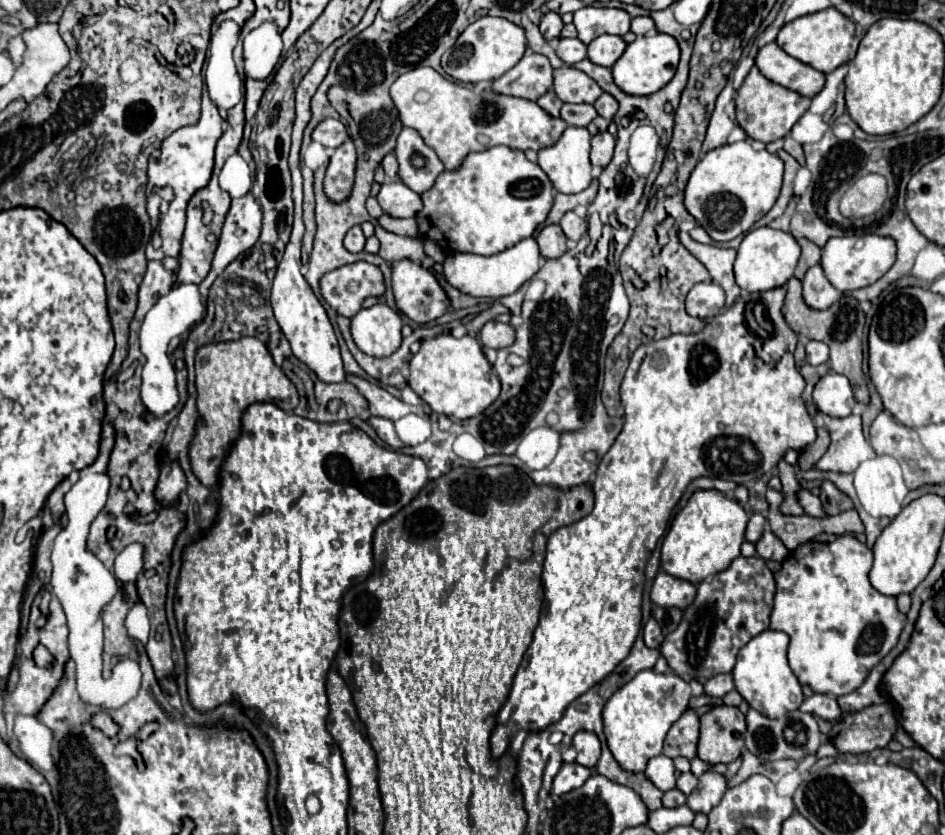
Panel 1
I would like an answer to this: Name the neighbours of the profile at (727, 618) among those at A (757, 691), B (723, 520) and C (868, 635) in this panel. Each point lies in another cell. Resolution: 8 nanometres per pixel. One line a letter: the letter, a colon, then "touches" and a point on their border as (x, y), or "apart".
A: touches (744, 645)
B: touches (719, 571)
C: touches (772, 600)

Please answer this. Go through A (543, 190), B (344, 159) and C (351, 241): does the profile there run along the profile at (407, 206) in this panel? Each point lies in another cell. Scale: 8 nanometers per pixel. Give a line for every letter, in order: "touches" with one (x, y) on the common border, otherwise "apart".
A: touches (421, 206)
B: apart
C: apart

